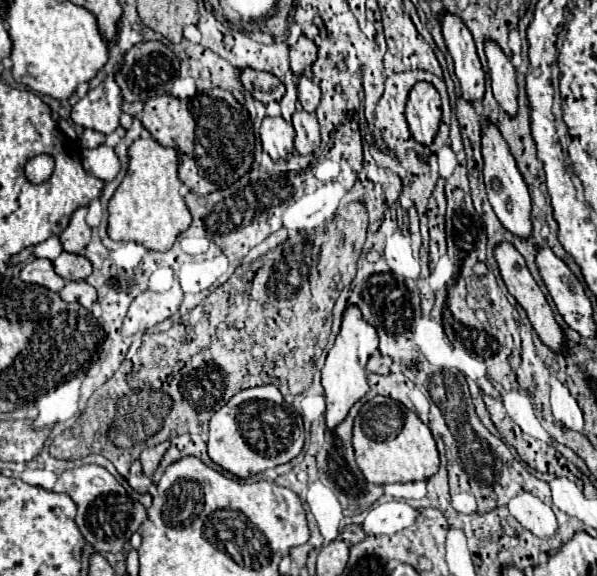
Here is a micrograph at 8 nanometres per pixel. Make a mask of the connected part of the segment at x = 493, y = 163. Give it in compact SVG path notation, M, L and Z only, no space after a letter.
M487 126L483 132L483 178L485 178L485 188L489 202L501 220L501 224L517 238L529 238L533 232L531 224L531 196L527 190L527 184L517 170L517 164L509 152L507 142L501 138L499 130L495 126Z

